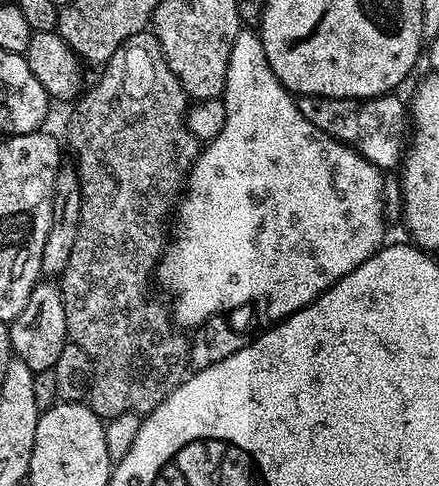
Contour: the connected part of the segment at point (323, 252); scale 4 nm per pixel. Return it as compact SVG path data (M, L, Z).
M240 29L237 40L233 40L233 52L221 97L225 108L225 124L221 132L217 132L214 140L200 149L199 157L191 166L191 173L186 175L185 189L178 199L177 209L173 214L175 231L172 234L170 231L169 241L157 263L157 282L159 278L160 284L167 289L167 294L171 297L169 314L174 325L179 328L183 328L181 326L187 326L186 328L201 326L205 320L227 316L238 306L251 306L261 301L262 298L271 305L273 313L279 314L275 316L292 314L295 310L300 310L302 306L314 302L320 294L325 293L345 276L349 276L353 268L365 264L369 256L382 250L385 245L383 237L387 234L387 222L383 219L384 171L374 166L369 160L365 160L365 156L355 151L354 146L339 142L302 116L291 91L279 83L279 77L275 75L265 56L263 39L254 29Z

